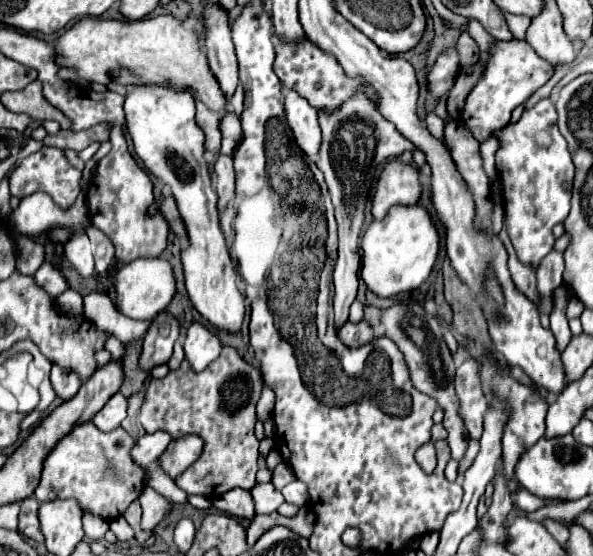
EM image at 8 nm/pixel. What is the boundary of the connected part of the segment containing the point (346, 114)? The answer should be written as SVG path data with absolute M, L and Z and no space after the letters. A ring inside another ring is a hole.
M362 92L350 96L338 110L334 112L318 112L318 122L322 128L322 144L318 152L316 166L322 170L328 192L332 196L336 226L338 226L338 258L334 264L334 328L340 330L348 320L348 308L356 298L358 290L358 268L360 268L360 252L358 240L362 236L364 212L368 208L368 196L376 178L376 166L386 158L400 156L406 150L418 150L410 140L406 140L394 124L382 118L376 110L376 104Z

